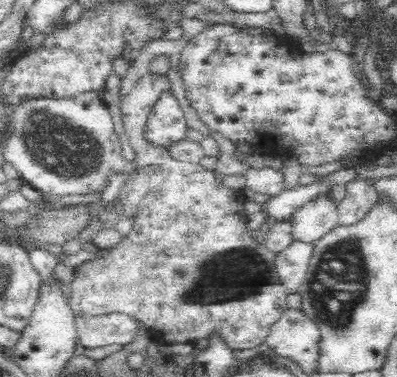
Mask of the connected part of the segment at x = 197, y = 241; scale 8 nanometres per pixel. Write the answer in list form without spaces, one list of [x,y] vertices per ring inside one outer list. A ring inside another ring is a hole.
[[[148,72],[140,77],[134,85],[130,88],[127,95],[121,99],[121,110],[124,122],[124,130],[126,130],[126,139],[130,143],[132,153],[134,153],[134,159],[132,171],[125,177],[123,185],[120,187],[118,194],[113,204],[114,214],[118,216],[118,221],[121,219],[130,219],[132,221],[131,231],[123,236],[114,247],[109,248],[102,257],[98,259],[92,259],[92,261],[86,261],[74,270],[74,281],[69,285],[72,295],[68,302],[70,309],[75,315],[104,315],[107,313],[125,313],[133,317],[142,327],[147,331],[148,339],[154,339],[159,344],[171,344],[171,343],[188,343],[190,341],[202,339],[202,337],[209,338],[212,335],[222,340],[226,347],[231,350],[235,349],[248,349],[255,348],[267,338],[272,324],[286,311],[287,301],[286,292],[284,288],[278,283],[278,276],[276,276],[275,255],[272,251],[269,251],[265,244],[260,244],[255,240],[255,235],[248,230],[246,226],[247,213],[245,210],[245,203],[248,200],[245,192],[238,189],[231,189],[224,182],[224,177],[218,175],[214,170],[209,171],[203,168],[200,164],[194,163],[182,163],[171,159],[171,156],[167,153],[166,147],[153,144],[150,140],[146,140],[146,129],[148,125],[146,123],[147,117],[151,113],[151,108],[158,95],[169,89],[168,79],[165,76],[159,76]]]

